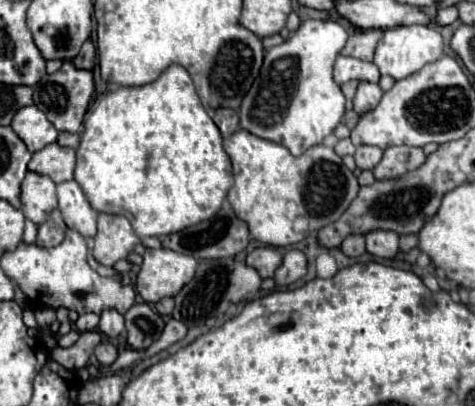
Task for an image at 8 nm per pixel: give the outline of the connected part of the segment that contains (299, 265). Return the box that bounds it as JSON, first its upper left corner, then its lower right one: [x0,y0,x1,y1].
[273,250,307,286]

